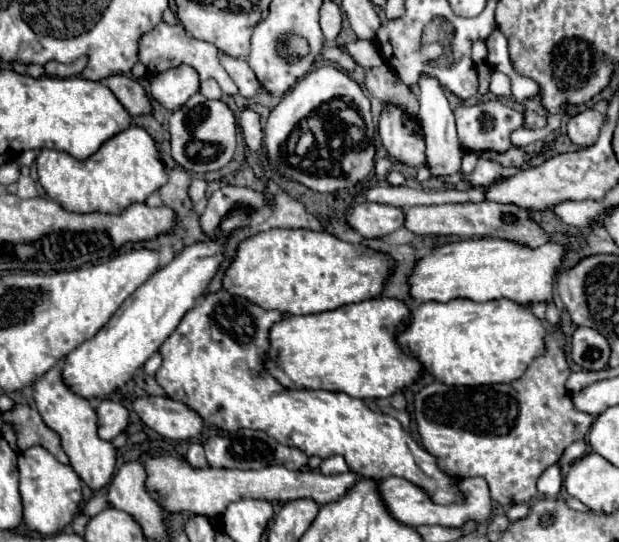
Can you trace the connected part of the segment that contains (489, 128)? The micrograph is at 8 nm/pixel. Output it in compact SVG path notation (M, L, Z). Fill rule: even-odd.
M498 100L478 102L476 106L460 106L456 110L456 126L458 126L458 138L464 150L508 150L510 144L510 132L522 126L524 116L508 106L504 106Z

